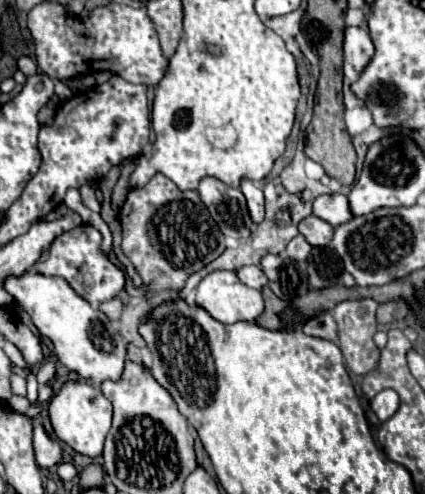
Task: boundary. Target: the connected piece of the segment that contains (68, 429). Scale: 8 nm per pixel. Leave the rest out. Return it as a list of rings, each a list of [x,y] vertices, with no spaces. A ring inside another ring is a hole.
[[[68,382],[62,386],[60,392],[50,400],[50,422],[56,436],[66,442],[74,452],[98,458],[102,454],[104,438],[110,430],[112,422],[112,406],[104,398],[104,394],[92,388],[86,382]]]

